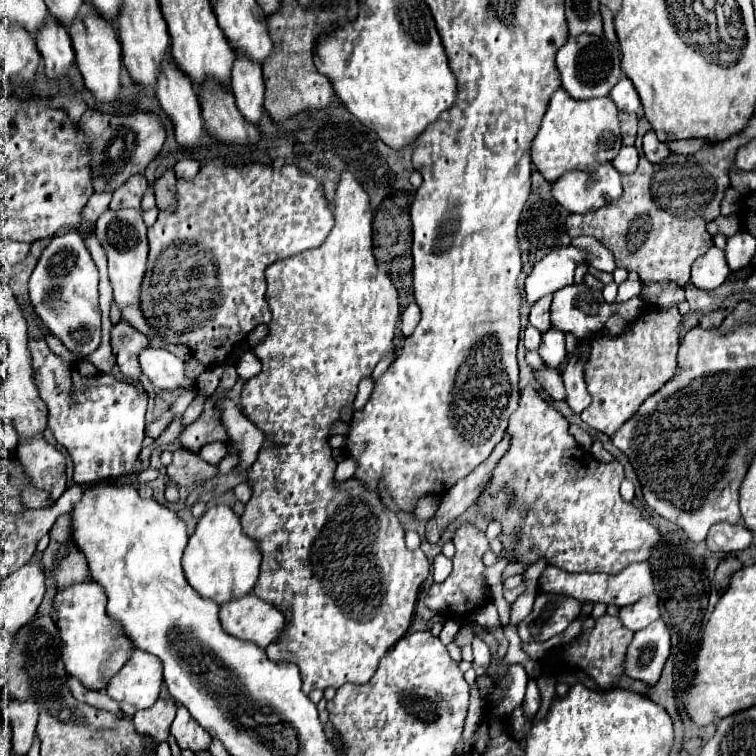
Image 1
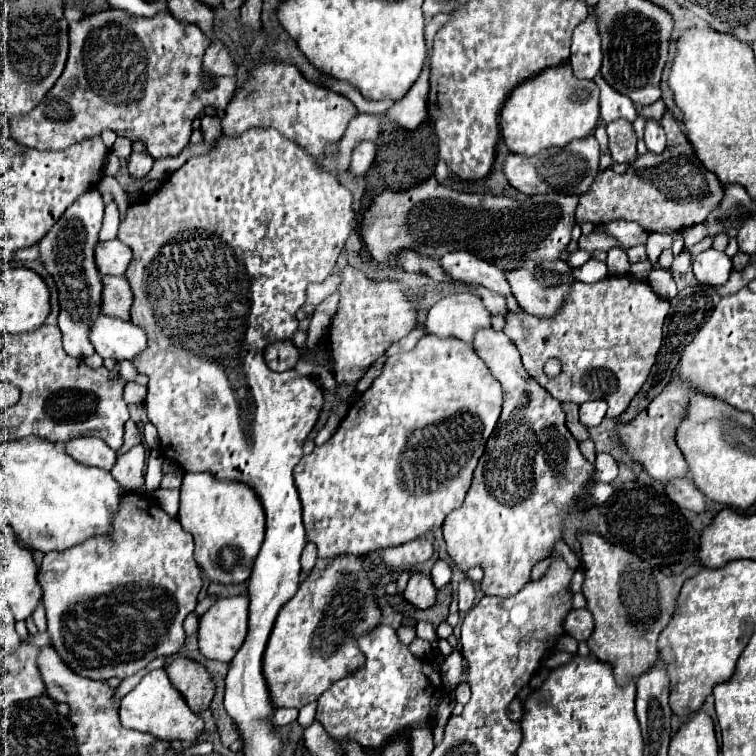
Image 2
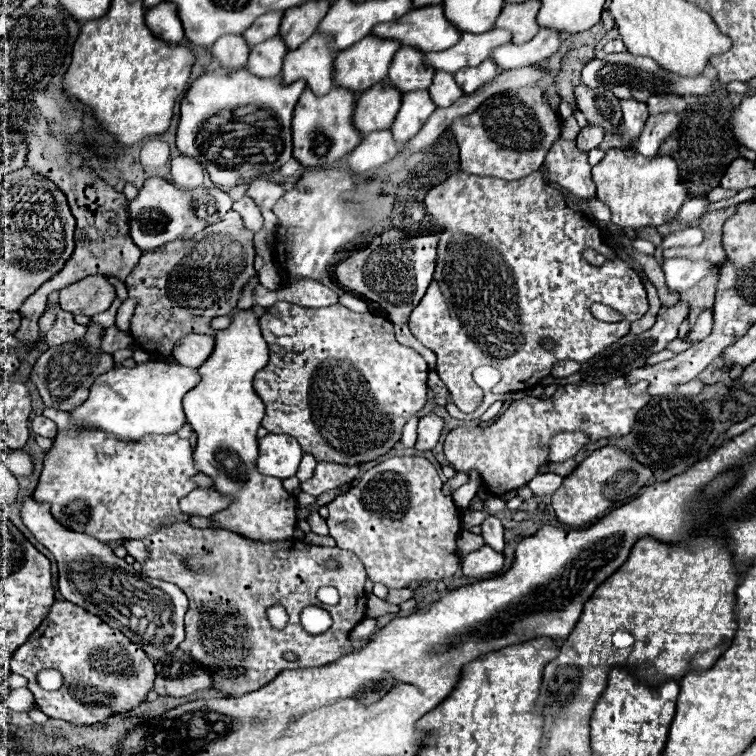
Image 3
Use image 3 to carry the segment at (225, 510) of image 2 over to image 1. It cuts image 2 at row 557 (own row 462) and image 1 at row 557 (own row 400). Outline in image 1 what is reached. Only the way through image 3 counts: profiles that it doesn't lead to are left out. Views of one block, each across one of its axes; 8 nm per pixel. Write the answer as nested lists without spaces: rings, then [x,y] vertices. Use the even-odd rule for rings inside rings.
[[[212,506],[198,520],[194,534],[188,540],[182,566],[184,574],[194,590],[204,598],[224,604],[232,598],[242,598],[252,592],[258,580],[258,568],[262,562],[260,546],[254,538],[244,534],[240,518],[230,506]]]

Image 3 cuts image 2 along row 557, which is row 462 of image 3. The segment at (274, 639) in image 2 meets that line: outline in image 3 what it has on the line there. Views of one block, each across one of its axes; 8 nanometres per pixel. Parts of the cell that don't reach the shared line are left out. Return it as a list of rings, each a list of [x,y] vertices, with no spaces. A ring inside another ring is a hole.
[[[278,300],[274,306],[266,308],[264,314],[260,316],[260,328],[262,328],[264,340],[270,346],[270,362],[266,364],[266,368],[256,372],[256,376],[254,376],[254,390],[266,404],[266,416],[262,420],[262,426],[272,434],[294,436],[298,440],[298,444],[302,446],[302,450],[314,454],[316,460],[340,462],[340,464],[348,464],[348,466],[376,460],[378,456],[386,454],[400,440],[402,428],[408,422],[408,418],[418,414],[418,410],[426,404],[426,392],[428,392],[428,386],[426,386],[428,366],[426,366],[426,362],[420,358],[420,354],[416,354],[416,350],[402,346],[394,336],[392,324],[380,316],[358,314],[358,312],[348,310],[342,304],[332,304],[326,308],[304,308],[304,306],[296,306],[296,304]]]

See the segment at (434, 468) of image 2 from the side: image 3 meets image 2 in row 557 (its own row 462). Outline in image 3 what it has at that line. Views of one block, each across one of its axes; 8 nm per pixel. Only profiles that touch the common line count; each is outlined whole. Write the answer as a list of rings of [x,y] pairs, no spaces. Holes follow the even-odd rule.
[[[318,462],[314,476],[304,480],[300,484],[300,488],[306,494],[320,496],[322,492],[350,484],[358,474],[360,474],[360,464],[344,466],[344,464],[336,464],[336,462]]]

